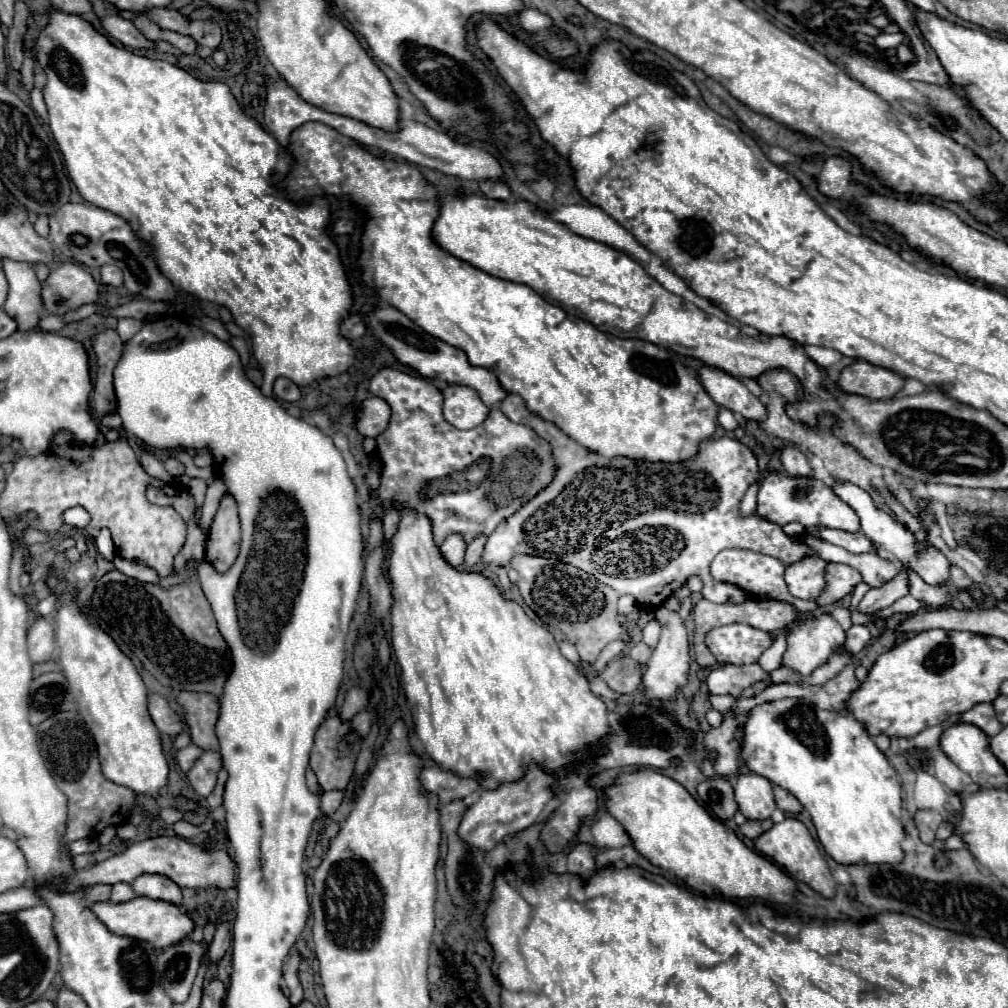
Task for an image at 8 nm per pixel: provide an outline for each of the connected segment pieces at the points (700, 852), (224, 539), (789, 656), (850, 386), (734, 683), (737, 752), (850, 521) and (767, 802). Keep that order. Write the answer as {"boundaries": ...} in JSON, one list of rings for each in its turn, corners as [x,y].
{"boundaries":[[[[639,770],[633,774],[621,774],[617,782],[605,790],[605,806],[609,814],[623,824],[627,834],[633,840],[633,846],[655,866],[663,870],[673,870],[673,874],[685,884],[693,886],[705,896],[723,896],[728,900],[747,900],[761,898],[771,903],[792,905],[796,902],[797,883],[779,870],[773,862],[749,850],[733,830],[727,830],[725,824],[713,820],[703,806],[673,778],[663,776],[655,770]]],[[[225,494],[207,536],[205,560],[217,572],[227,572],[239,554],[239,546],[241,546],[241,530],[239,530],[237,504],[231,494]]],[[[831,614],[809,616],[787,630],[787,652],[781,664],[801,676],[809,676],[815,668],[823,666],[833,654],[839,652],[845,652],[845,630],[841,628],[841,624]]],[[[857,360],[839,374],[837,386],[847,394],[865,396],[871,400],[889,400],[901,390],[903,382],[905,380],[891,370]]],[[[723,664],[719,668],[713,668],[706,677],[708,692],[713,695],[739,696],[747,686],[767,678],[767,674],[757,666],[733,666]]],[[[727,712],[719,728],[711,728],[703,736],[705,752],[715,752],[713,768],[719,776],[729,776],[739,770],[743,764],[741,758],[741,742],[743,742],[743,726],[747,716]]],[[[769,474],[759,488],[757,514],[777,526],[785,526],[789,522],[801,522],[805,528],[825,526],[825,528],[839,528],[847,532],[859,530],[859,518],[855,510],[849,504],[845,504],[819,478],[793,478],[783,474]]],[[[741,774],[735,784],[735,800],[739,810],[749,820],[771,818],[775,810],[771,782],[759,774]]]]}

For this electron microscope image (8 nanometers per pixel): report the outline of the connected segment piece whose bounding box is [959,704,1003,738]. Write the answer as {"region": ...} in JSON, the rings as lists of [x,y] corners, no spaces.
{"region":[[[975,704],[969,712],[959,716],[959,722],[963,724],[973,724],[977,728],[981,728],[989,738],[993,738],[995,734],[1001,732],[1003,724],[997,720],[995,710],[991,704]]]}

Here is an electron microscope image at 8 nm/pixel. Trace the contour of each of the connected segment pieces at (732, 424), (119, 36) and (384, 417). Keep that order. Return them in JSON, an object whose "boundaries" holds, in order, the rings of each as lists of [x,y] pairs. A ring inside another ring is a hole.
{"boundaries":[[[[721,408],[721,410],[719,410],[719,424],[721,424],[725,430],[735,430],[735,428],[739,426],[737,420],[735,420],[735,416],[733,416],[733,412],[727,410],[727,408]]],[[[105,16],[105,18],[101,18],[101,26],[107,30],[107,34],[111,38],[121,42],[123,46],[131,46],[131,48],[151,48],[153,46],[151,40],[143,38],[143,34],[135,28],[133,22],[123,20],[119,16]]],[[[371,396],[371,398],[365,398],[361,402],[361,406],[357,408],[357,414],[355,414],[357,422],[355,422],[355,426],[357,426],[361,436],[375,438],[387,428],[389,416],[391,416],[389,404],[383,398]]]]}

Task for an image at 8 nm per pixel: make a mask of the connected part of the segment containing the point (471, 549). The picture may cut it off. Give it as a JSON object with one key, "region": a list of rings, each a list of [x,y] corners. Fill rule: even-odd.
{"region":[[[479,534],[469,546],[467,546],[467,552],[465,552],[465,568],[473,568],[479,560],[481,560],[481,554],[483,554],[483,546],[485,546],[485,536]]]}

